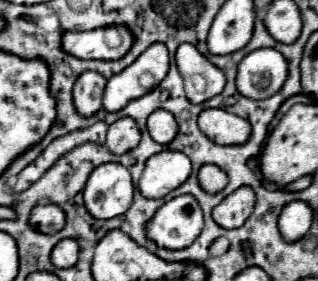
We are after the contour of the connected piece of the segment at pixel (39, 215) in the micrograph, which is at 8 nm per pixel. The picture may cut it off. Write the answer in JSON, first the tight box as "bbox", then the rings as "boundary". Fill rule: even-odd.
{"bbox":[30,203,66,235],"boundary":[[[50,203],[50,205],[36,205],[32,209],[30,223],[40,233],[54,235],[60,229],[64,229],[64,225],[66,225],[66,213],[58,205],[54,205],[54,203]]]}

